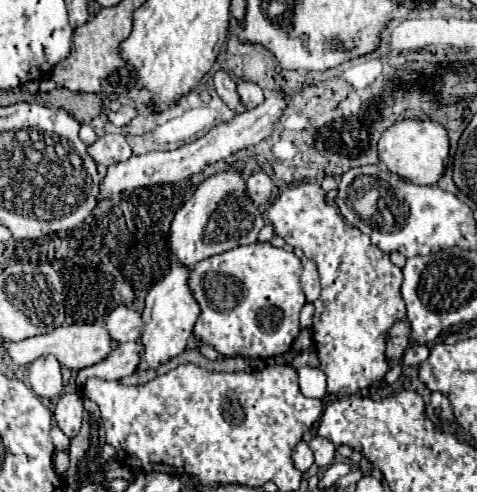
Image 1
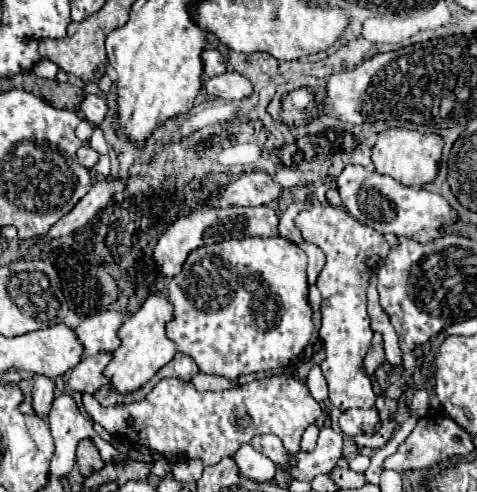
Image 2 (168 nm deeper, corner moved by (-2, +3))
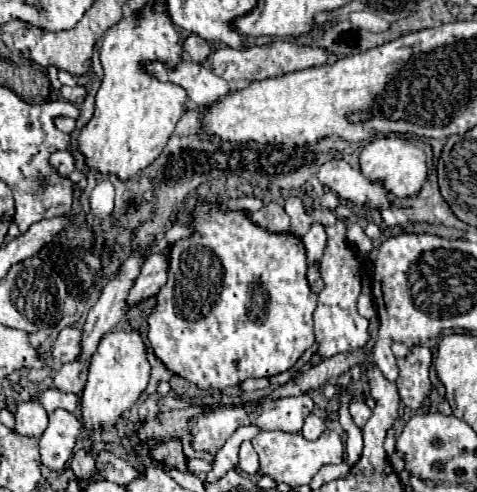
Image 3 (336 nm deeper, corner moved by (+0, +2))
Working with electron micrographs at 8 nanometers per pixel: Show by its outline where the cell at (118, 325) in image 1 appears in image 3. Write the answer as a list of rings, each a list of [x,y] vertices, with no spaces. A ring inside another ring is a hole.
[[[64,328],[52,344],[52,358],[58,364],[74,362],[80,354],[80,328]]]

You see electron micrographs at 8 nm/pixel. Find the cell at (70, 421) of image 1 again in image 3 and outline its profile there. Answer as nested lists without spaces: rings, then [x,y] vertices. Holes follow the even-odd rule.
[[[66,410],[52,412],[48,420],[48,428],[40,436],[40,460],[46,468],[62,472],[72,456],[72,448],[82,424]]]

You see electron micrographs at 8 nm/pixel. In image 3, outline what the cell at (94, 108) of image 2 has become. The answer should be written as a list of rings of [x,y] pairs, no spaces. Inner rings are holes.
[[[60,86],[60,94],[64,100],[68,102],[74,102],[74,104],[80,104],[86,96],[86,90],[82,86],[76,86],[76,88],[70,88],[70,86]]]

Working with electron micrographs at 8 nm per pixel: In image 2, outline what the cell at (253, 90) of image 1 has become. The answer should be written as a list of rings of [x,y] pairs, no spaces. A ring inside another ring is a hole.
[[[236,71],[224,73],[220,77],[212,77],[212,79],[204,81],[204,89],[208,91],[208,95],[228,99],[228,101],[246,99],[246,97],[250,97],[254,93],[252,83],[244,75],[240,75]]]

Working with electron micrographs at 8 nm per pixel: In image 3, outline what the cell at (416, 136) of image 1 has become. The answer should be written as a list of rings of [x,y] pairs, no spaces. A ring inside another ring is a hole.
[[[390,134],[384,138],[372,140],[360,152],[360,172],[372,180],[374,184],[382,186],[386,192],[394,194],[396,198],[410,198],[420,192],[424,180],[428,176],[427,160],[432,152],[428,143],[421,139]]]

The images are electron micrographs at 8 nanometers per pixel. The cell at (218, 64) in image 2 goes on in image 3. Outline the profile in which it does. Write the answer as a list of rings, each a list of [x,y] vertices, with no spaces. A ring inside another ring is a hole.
[[[190,34],[184,42],[182,42],[184,50],[188,52],[188,56],[194,60],[194,62],[204,62],[208,56],[210,56],[210,46],[204,38],[196,36],[196,34]]]

